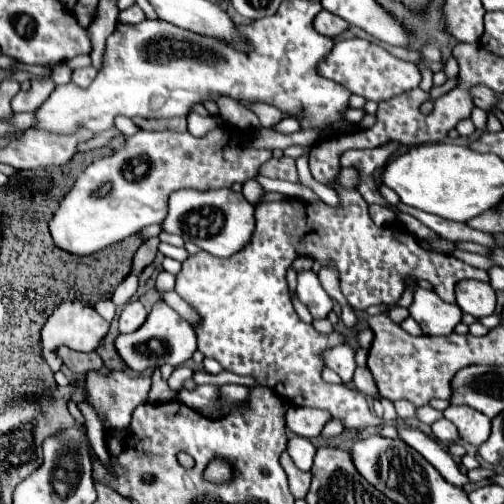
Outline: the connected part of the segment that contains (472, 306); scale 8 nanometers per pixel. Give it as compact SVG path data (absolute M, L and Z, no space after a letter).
M463 279L455 287L457 305L463 313L469 313L473 317L485 317L495 311L495 291L485 281L475 279Z

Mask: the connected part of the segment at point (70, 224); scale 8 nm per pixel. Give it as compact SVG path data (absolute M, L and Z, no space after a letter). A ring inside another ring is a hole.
M229 125L209 131L205 137L193 137L191 133L175 131L137 131L133 137L127 137L123 149L115 155L93 161L75 181L67 197L59 203L59 209L49 221L49 233L55 245L73 255L91 255L105 249L107 245L119 243L129 235L135 235L139 229L151 223L161 223L167 215L167 199L173 191L179 189L221 189L231 187L233 183L243 183L253 179L259 167L271 159L271 151L253 149L241 143L243 135Z

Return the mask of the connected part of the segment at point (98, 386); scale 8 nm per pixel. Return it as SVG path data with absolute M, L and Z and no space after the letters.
M89 371L87 373L87 387L89 387L87 401L97 411L99 419L103 423L103 431L107 433L107 429L125 429L131 423L133 409L147 399L147 393L151 389L151 379L145 375L129 377L119 371L113 371L109 377L103 377L95 371Z

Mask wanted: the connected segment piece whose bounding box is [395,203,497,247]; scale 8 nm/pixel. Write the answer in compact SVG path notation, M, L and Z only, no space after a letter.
M399 203L395 209L401 211L401 213L409 213L409 215L413 215L413 217L417 217L421 223L425 223L429 229L433 229L433 231L435 231L437 235L441 235L443 239L449 239L449 241L473 241L473 243L479 243L479 245L485 245L485 247L497 247L491 233L475 231L475 229L471 229L467 223L447 221L447 219L443 219L443 217L439 217L439 215L431 215L431 213L419 211L419 209L407 207L407 205L403 205L403 203Z

